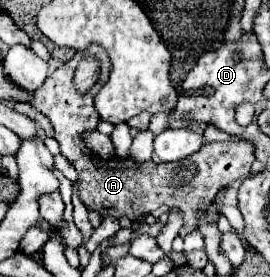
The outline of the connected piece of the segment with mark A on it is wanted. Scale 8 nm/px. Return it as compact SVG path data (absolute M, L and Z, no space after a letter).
M78 51L74 59L66 61L60 69L56 69L46 83L32 93L30 105L38 111L42 111L50 123L54 125L54 139L60 143L62 155L72 161L76 171L80 173L80 199L86 205L88 211L98 211L102 217L128 217L130 221L138 221L142 215L148 215L156 211L158 207L166 205L168 209L176 209L182 213L182 227L178 231L180 237L186 237L190 231L198 227L198 219L206 213L206 207L214 201L216 193L232 185L236 179L244 179L250 173L254 151L252 143L248 141L216 141L216 143L204 143L200 151L196 151L188 159L180 159L174 163L154 163L154 161L134 161L130 157L110 157L102 159L94 155L86 143L84 135L88 131L94 131L100 115L94 107L94 99L88 99L86 95L78 95L74 91L74 71L80 59L92 53Z

